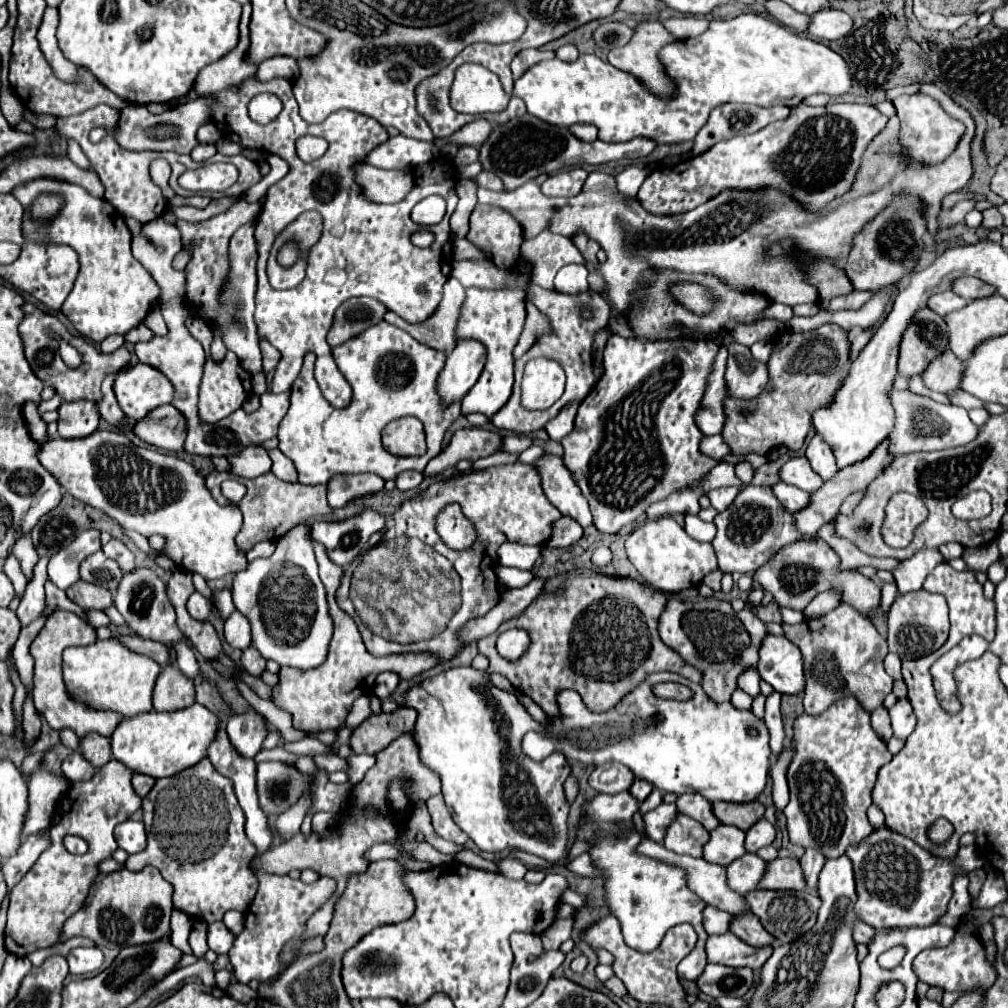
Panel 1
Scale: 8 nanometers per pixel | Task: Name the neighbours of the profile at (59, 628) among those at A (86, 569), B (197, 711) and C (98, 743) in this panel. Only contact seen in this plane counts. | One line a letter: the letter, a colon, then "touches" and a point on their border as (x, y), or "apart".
A: apart
B: touches (116, 727)
C: touches (95, 732)

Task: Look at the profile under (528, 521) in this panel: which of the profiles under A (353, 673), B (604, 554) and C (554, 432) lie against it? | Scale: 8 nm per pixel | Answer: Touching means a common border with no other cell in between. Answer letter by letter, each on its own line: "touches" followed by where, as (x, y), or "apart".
A: touches (361, 634)
B: apart
C: apart

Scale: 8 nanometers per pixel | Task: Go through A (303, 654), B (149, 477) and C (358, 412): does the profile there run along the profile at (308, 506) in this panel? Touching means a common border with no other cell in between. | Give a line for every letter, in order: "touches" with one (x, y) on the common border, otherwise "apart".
A: touches (291, 528)
B: touches (239, 530)
C: touches (311, 485)

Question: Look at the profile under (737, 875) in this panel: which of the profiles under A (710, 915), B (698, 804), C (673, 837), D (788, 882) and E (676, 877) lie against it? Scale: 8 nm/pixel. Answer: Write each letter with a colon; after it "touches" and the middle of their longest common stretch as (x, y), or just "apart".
A: apart
B: apart
C: apart
D: touches (761, 876)
E: apart

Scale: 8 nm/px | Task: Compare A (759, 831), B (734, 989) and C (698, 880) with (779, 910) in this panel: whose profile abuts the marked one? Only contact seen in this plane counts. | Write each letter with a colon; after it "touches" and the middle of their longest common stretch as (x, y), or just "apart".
A: apart
B: apart
C: touches (746, 902)

